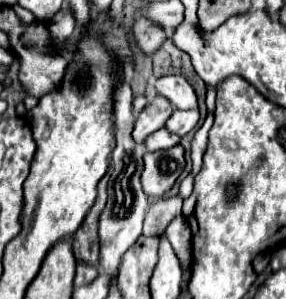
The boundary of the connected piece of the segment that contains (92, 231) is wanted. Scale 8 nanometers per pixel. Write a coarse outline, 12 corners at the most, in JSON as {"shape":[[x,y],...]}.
{"shape":[[112,168],[98,184],[98,198],[72,242],[78,260],[98,260],[98,216],[106,204]]}

